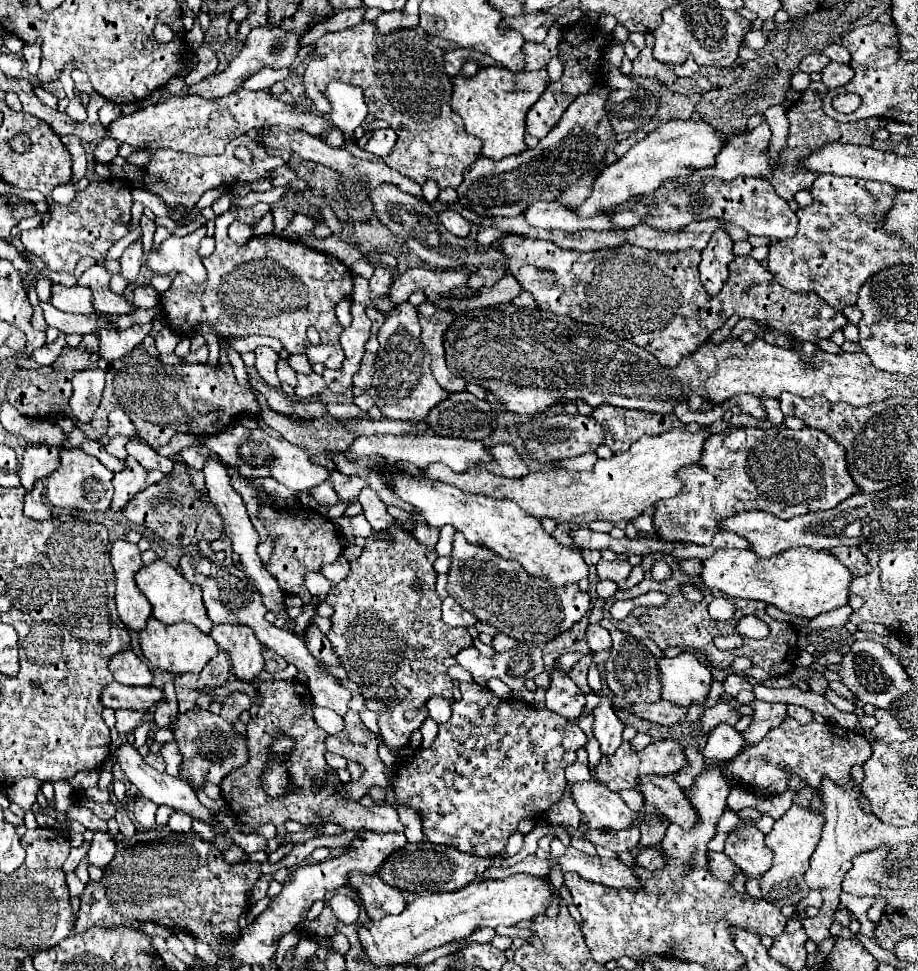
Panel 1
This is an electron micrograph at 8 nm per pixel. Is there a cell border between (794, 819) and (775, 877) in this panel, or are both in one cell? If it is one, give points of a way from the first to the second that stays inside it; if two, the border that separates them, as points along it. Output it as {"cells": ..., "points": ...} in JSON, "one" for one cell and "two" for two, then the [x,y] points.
{"cells":"one","points":[[790,842],[781,870]]}

